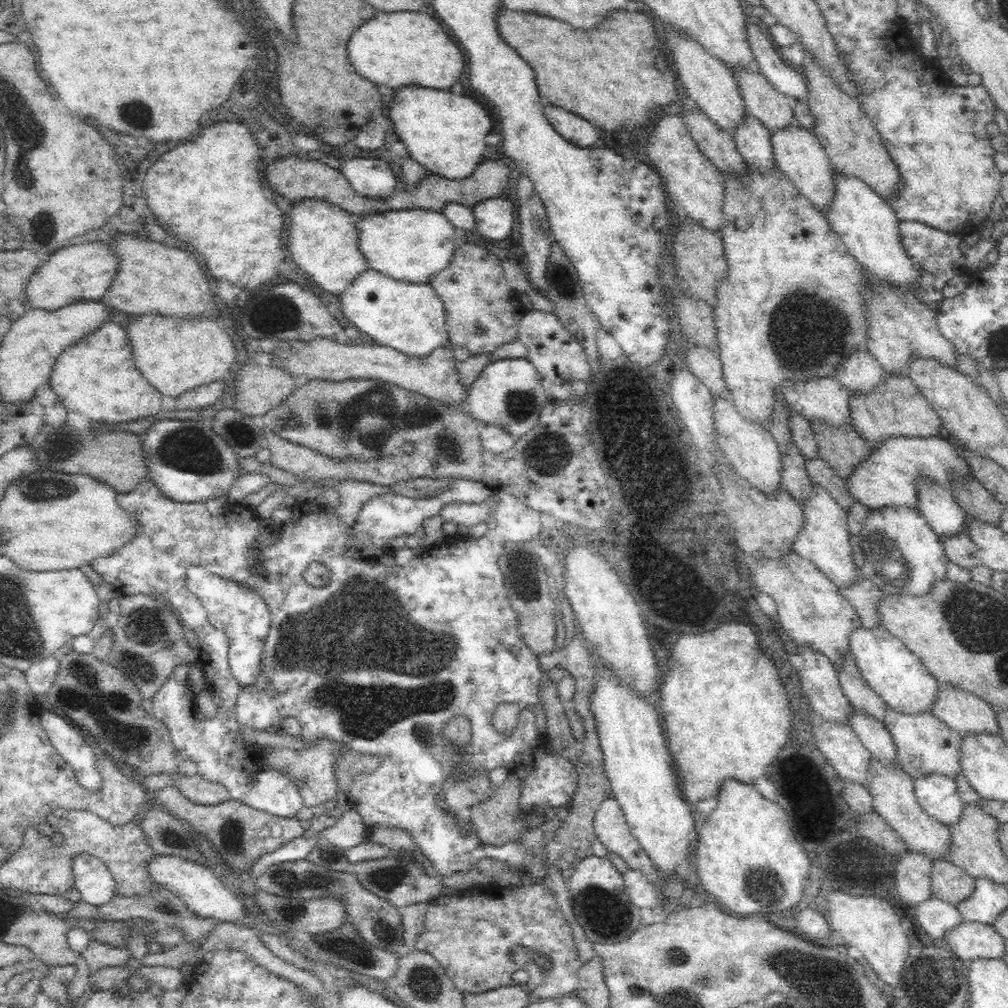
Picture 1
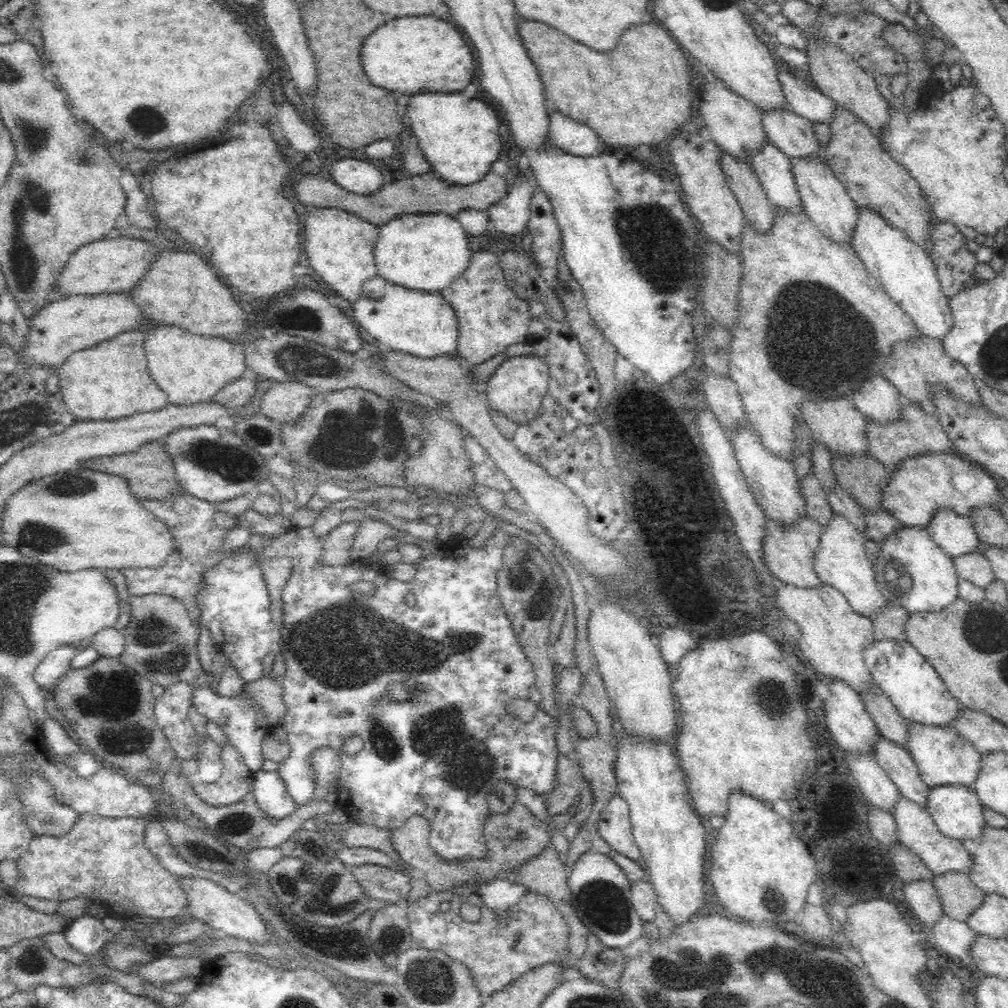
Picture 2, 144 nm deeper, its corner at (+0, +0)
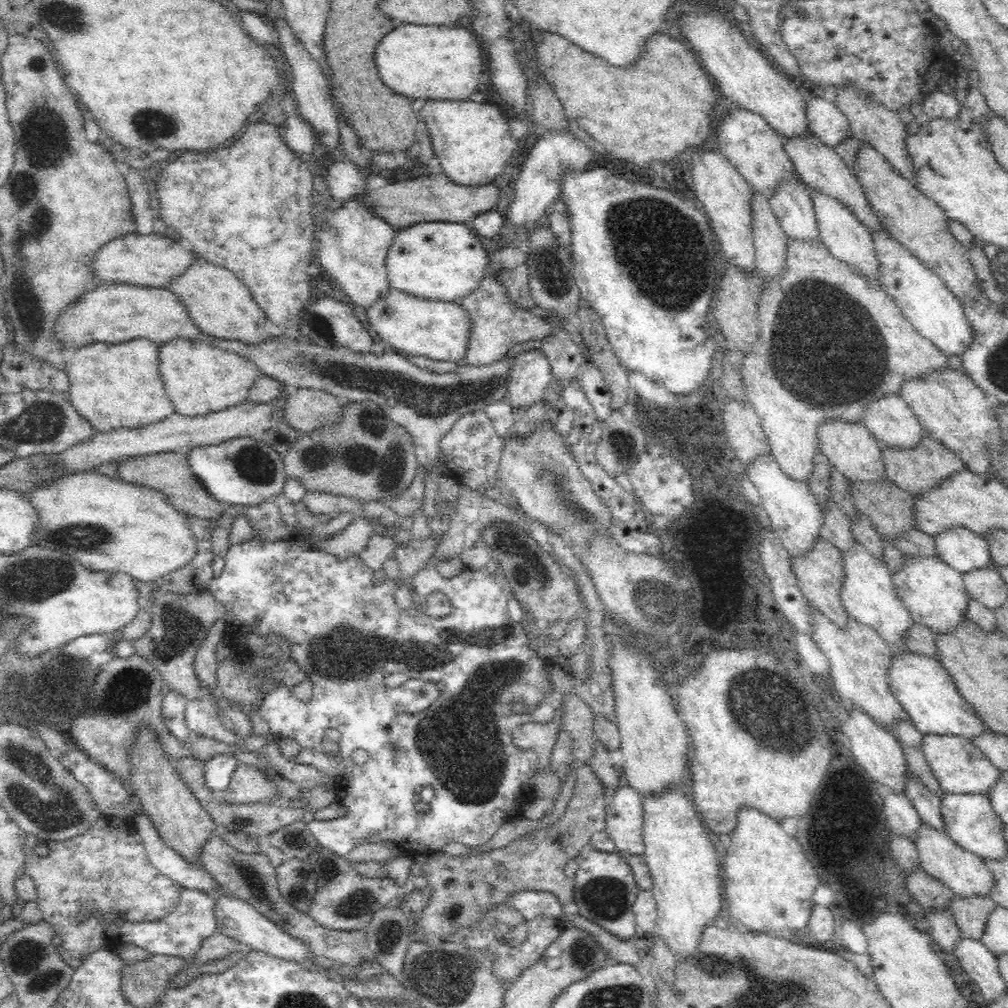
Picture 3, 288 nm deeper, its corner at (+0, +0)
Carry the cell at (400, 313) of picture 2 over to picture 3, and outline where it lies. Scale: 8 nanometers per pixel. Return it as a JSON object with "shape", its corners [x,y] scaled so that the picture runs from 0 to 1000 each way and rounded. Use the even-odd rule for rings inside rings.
{"shape":[[[387,284],[385,290],[381,290],[375,296],[375,300],[365,304],[363,308],[369,323],[379,333],[379,337],[389,341],[395,349],[458,361],[468,327],[468,315],[464,308],[454,304],[452,300],[425,298],[425,296],[401,292],[399,288]]]}

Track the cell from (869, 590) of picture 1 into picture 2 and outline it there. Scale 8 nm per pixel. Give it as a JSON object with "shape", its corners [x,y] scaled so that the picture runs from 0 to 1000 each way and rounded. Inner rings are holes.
{"shape":[[[881,597],[881,601],[871,609],[865,609],[863,615],[869,635],[883,635],[883,633],[899,635],[899,625],[897,625],[897,619],[901,615],[899,603]]]}

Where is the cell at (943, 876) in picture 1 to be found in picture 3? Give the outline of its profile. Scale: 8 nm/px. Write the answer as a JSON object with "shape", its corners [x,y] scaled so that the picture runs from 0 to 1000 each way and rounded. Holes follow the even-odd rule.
{"shape":[[[946,887],[946,893],[942,895],[942,905],[954,929],[970,935],[974,935],[974,929],[978,927],[986,901],[988,897],[984,895],[984,891],[974,887],[966,887],[962,891],[952,891],[950,887]]]}

